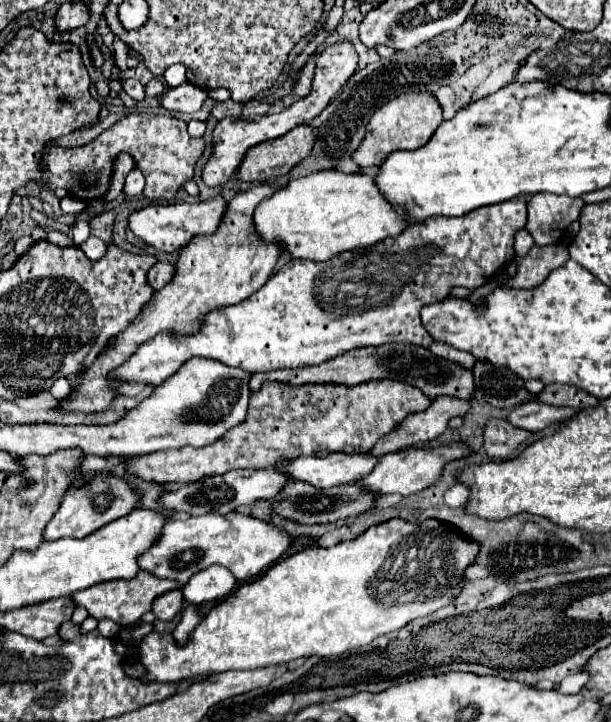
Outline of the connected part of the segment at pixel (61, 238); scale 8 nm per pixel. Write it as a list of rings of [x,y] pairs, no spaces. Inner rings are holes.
[[[55,230],[47,234],[47,240],[49,240],[51,244],[59,246],[59,248],[71,248],[71,246],[75,246],[75,242],[73,242],[71,236],[67,236],[67,234],[63,234],[63,232],[55,232]]]

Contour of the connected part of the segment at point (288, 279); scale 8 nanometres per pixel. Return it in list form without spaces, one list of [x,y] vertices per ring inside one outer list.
[[[513,198],[511,202],[499,202],[495,206],[483,206],[479,210],[473,210],[471,214],[465,214],[463,218],[443,218],[443,216],[435,216],[435,218],[427,218],[427,222],[423,222],[423,226],[409,226],[403,234],[399,234],[397,238],[389,238],[379,242],[377,246],[369,246],[363,250],[353,250],[353,252],[343,252],[337,254],[335,258],[327,260],[327,262],[311,262],[311,260],[291,260],[287,266],[283,266],[277,274],[273,274],[267,284],[255,292],[251,298],[235,304],[235,306],[223,306],[223,310],[211,310],[211,314],[207,314],[207,318],[203,318],[203,326],[195,332],[195,334],[185,334],[181,338],[177,338],[177,334],[157,334],[155,338],[151,338],[151,342],[145,342],[139,346],[139,350],[119,368],[115,368],[109,378],[111,380],[119,380],[119,382],[133,382],[133,384],[151,384],[153,388],[161,386],[171,374],[175,374],[175,370],[179,370],[183,366],[185,360],[193,358],[193,356],[203,356],[203,358],[213,358],[219,360],[227,366],[235,366],[241,368],[249,374],[257,374],[257,372],[271,372],[271,370],[281,370],[281,368],[303,368],[303,366],[315,366],[321,362],[327,362],[339,354],[357,350],[361,346],[381,346],[381,344],[417,344],[417,346],[429,346],[433,342],[433,338],[427,334],[427,330],[421,324],[421,308],[427,304],[435,304],[439,300],[443,300],[449,290],[461,286],[467,290],[475,290],[479,286],[483,286],[485,282],[489,282],[503,266],[507,266],[513,258],[515,258],[515,250],[513,250],[513,236],[517,230],[525,228],[527,222],[527,208],[525,208],[525,198]]]

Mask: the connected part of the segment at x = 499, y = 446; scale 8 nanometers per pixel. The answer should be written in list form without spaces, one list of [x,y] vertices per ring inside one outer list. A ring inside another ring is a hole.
[[[489,420],[485,428],[485,452],[495,460],[509,458],[519,444],[531,436],[529,430],[513,428],[507,420]]]

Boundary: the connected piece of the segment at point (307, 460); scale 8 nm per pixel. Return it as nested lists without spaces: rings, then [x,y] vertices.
[[[335,452],[327,456],[301,456],[291,462],[283,462],[283,468],[293,480],[309,482],[311,486],[317,486],[317,488],[331,488],[331,486],[341,486],[341,484],[355,484],[359,478],[363,478],[363,474],[371,474],[371,466],[375,466],[375,462],[377,458],[371,454],[359,456],[359,454]]]

